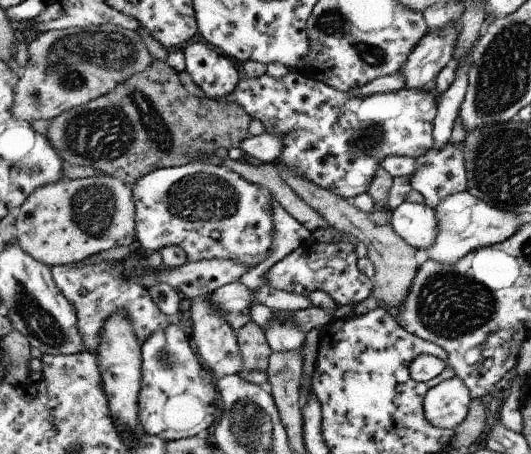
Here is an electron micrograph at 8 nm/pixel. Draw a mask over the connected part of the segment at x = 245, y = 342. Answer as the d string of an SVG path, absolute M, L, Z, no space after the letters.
M250 320L248 325L244 325L236 331L242 354L243 370L267 373L269 357L273 351L266 341L263 329L260 329L257 323Z

